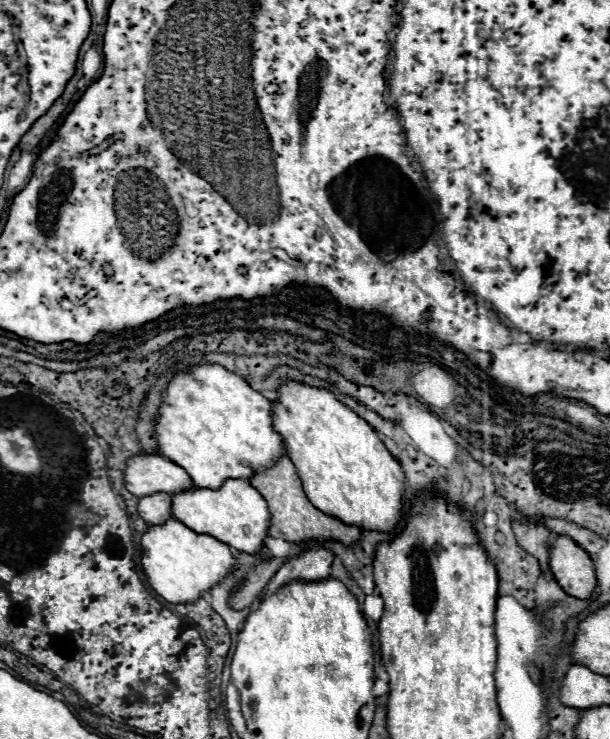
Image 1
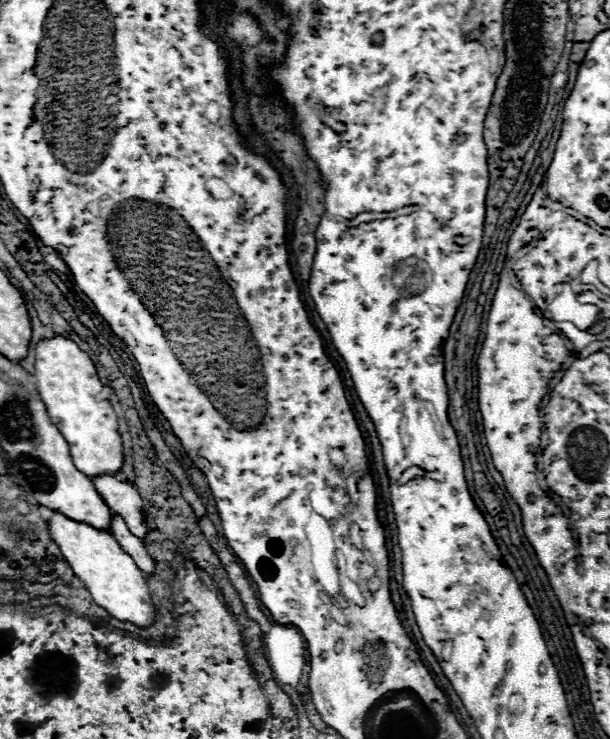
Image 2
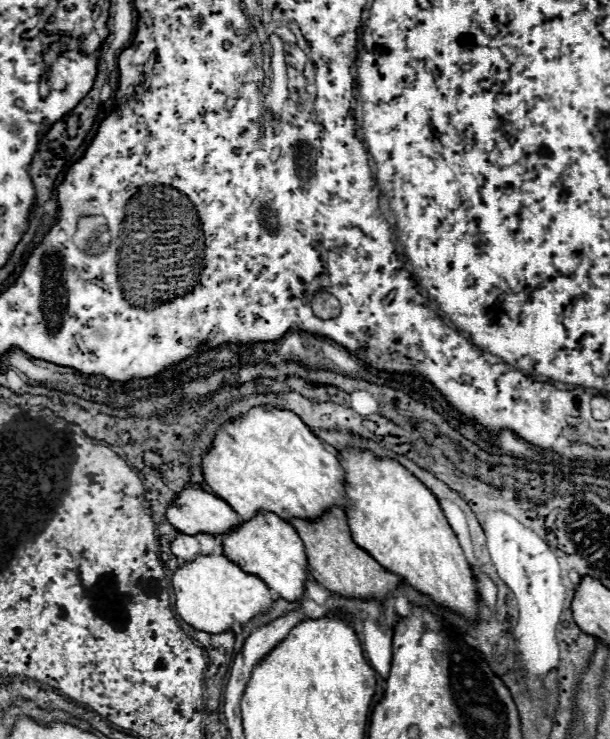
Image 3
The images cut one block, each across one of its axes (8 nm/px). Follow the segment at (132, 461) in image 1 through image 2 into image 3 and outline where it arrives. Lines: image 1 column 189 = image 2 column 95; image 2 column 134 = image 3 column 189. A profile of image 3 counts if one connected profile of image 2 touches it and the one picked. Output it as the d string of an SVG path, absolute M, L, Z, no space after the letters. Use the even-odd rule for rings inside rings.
M196 486L178 494L174 506L168 508L166 518L188 536L196 536L200 532L224 536L242 524L238 514L224 500Z

